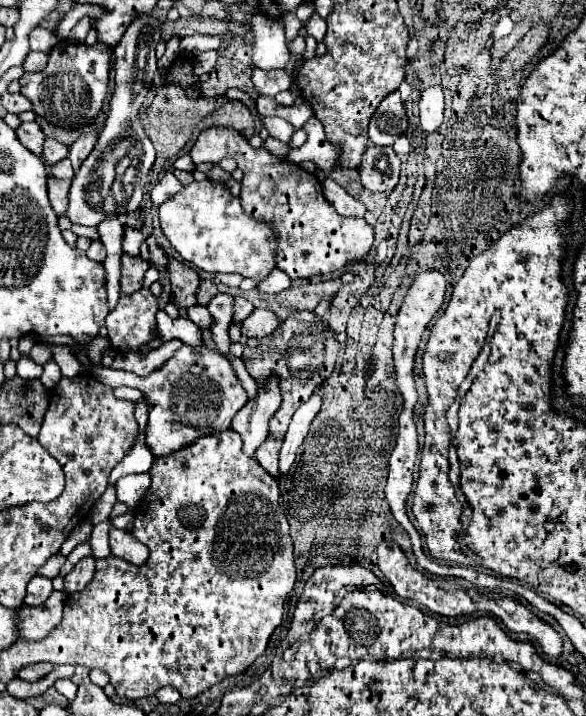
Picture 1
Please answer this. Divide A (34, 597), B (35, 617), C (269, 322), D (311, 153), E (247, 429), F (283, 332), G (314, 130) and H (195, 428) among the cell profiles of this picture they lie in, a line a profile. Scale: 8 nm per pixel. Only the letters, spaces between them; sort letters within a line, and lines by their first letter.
A
B
C
D G
E
F
H

